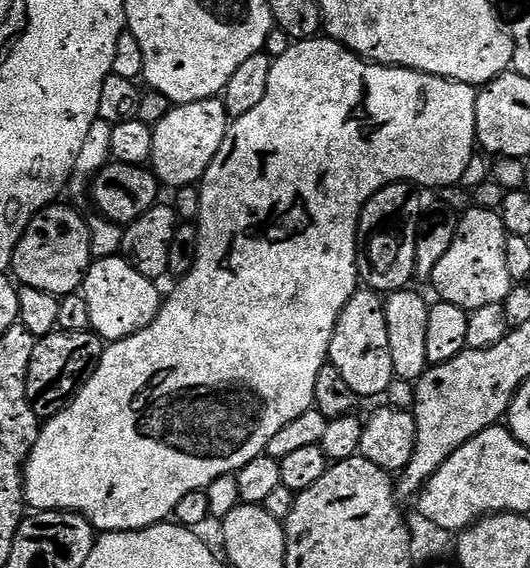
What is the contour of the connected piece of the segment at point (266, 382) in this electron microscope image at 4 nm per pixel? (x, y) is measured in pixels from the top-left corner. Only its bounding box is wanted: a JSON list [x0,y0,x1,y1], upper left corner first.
[23,35,477,533]

